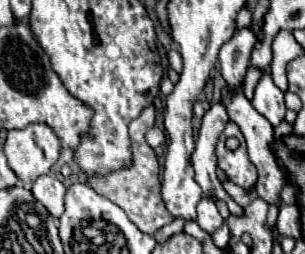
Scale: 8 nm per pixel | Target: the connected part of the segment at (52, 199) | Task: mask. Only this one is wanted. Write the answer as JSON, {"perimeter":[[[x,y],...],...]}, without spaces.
{"perimeter":[[[40,176],[34,186],[32,186],[32,194],[36,196],[36,200],[40,200],[48,212],[54,216],[54,218],[60,218],[62,212],[64,212],[64,194],[66,194],[66,188],[64,184],[54,178],[54,176]]]}

